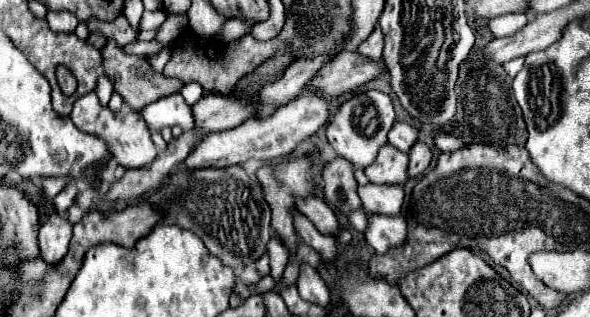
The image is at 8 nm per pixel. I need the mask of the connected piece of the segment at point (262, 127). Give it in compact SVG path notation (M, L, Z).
M310 93L278 107L274 115L264 119L250 119L244 121L244 125L238 125L234 129L218 131L218 133L206 133L202 141L190 151L190 155L178 165L178 169L202 169L202 167L230 167L230 165L244 165L248 159L260 159L260 161L272 161L274 157L282 157L294 151L294 147L304 141L306 137L314 135L330 117L328 101L322 97L312 97Z

